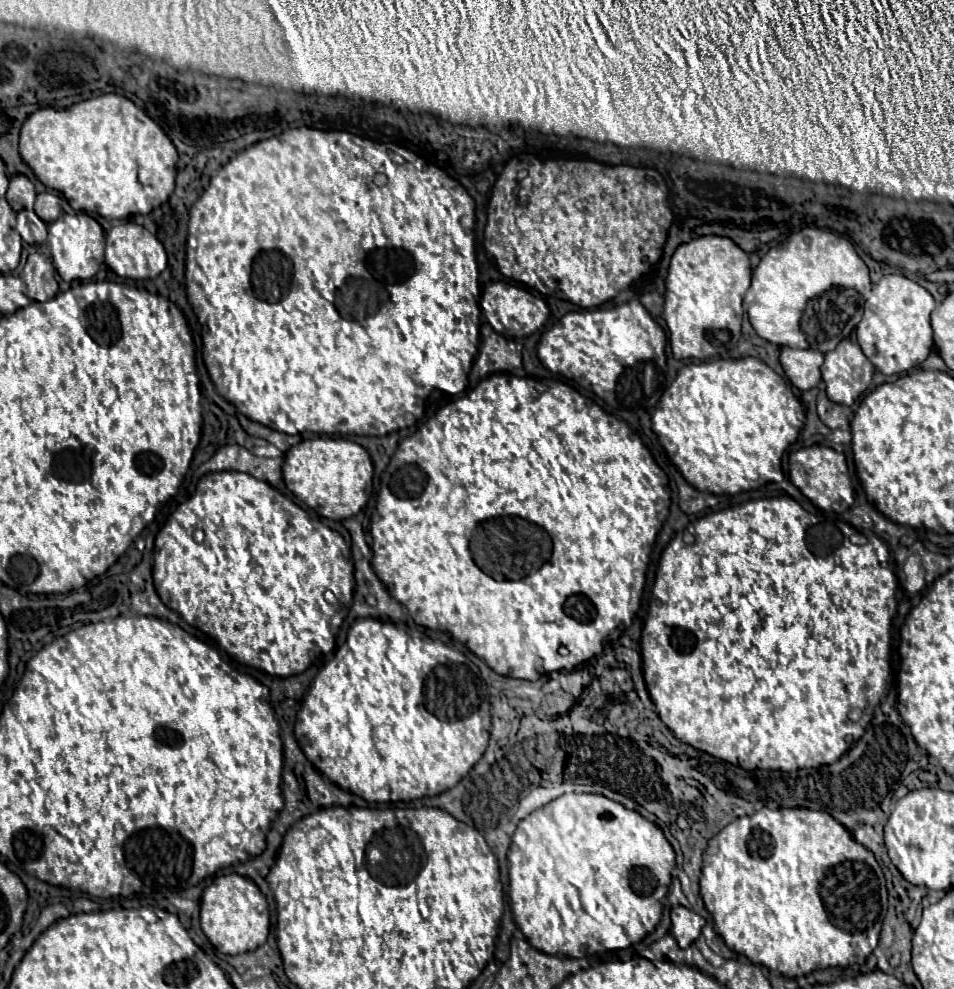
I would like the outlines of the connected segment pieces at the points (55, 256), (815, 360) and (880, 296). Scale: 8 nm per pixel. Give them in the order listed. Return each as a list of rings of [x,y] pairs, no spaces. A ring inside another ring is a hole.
[[[78,212],[78,214],[64,214],[56,222],[48,224],[48,244],[52,262],[62,280],[90,280],[96,276],[100,264],[104,262],[104,230],[92,216]]]
[[[784,346],[780,352],[780,364],[788,380],[800,390],[810,390],[818,386],[822,362],[824,362],[824,354],[816,350],[800,350],[800,348]]]
[[[884,276],[872,288],[870,298],[864,302],[862,322],[856,326],[856,340],[876,370],[892,376],[926,360],[932,352],[930,314],[934,308],[936,302],[932,294],[906,276]]]

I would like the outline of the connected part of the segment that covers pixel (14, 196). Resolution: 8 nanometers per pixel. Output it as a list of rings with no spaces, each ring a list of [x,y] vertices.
[[[26,176],[10,178],[10,188],[6,192],[6,200],[8,200],[8,204],[12,204],[14,212],[32,210],[34,198],[36,198],[34,184]]]

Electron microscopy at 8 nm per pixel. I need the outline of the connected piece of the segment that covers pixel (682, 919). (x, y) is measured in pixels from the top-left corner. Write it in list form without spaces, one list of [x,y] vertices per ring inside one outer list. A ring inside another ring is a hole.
[[[674,906],[670,916],[672,916],[672,936],[676,938],[680,948],[688,948],[700,936],[704,918],[684,906]]]

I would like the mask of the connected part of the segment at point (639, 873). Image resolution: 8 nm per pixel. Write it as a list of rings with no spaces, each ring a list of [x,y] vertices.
[[[572,792],[562,794],[520,820],[512,836],[508,862],[510,908],[526,940],[546,954],[579,959],[627,948],[656,928],[662,916],[662,900],[672,880],[670,870],[674,868],[674,850],[662,830],[644,820],[638,812],[608,800],[606,796]]]

